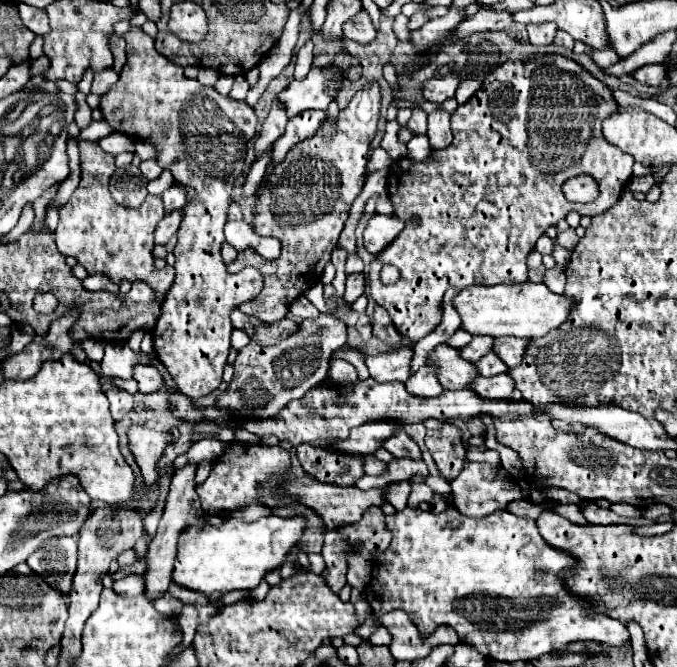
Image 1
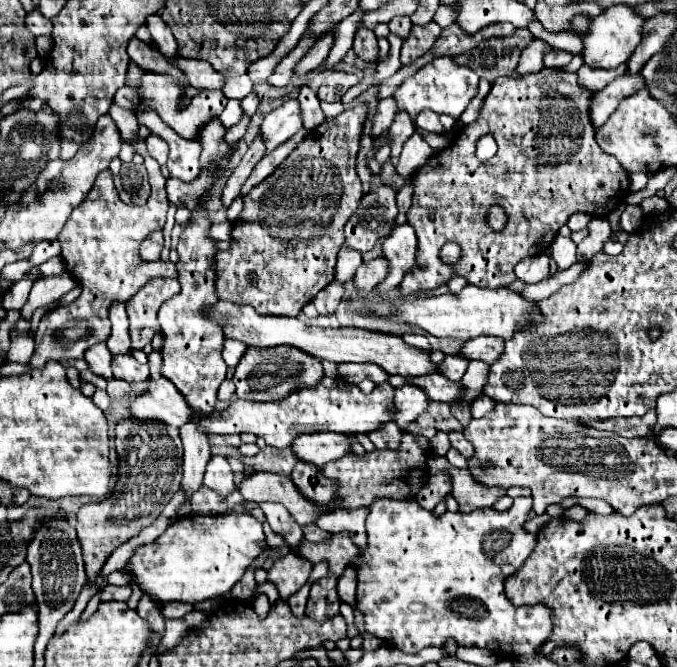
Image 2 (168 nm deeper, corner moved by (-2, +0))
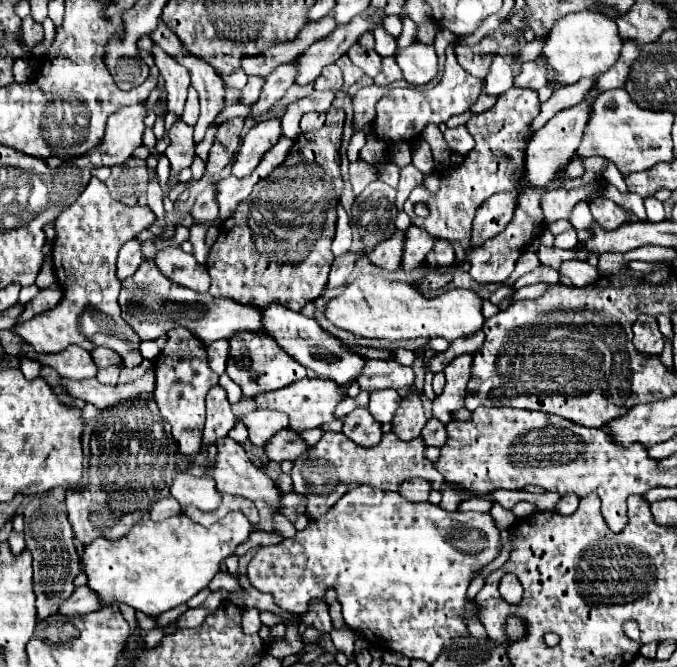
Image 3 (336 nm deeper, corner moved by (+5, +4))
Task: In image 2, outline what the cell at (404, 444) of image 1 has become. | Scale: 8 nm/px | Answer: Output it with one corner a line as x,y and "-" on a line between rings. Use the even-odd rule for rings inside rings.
385,423
381,429
367,433
367,437
373,441
377,449
399,449
403,431
397,427
397,423

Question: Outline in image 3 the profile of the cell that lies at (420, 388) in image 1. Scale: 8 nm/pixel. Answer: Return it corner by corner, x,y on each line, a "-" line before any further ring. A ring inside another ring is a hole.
394,389
374,391
374,393
370,393
368,411
370,411
370,415
374,415
374,419
378,423
390,423
390,419
394,417
400,401
402,401
402,397

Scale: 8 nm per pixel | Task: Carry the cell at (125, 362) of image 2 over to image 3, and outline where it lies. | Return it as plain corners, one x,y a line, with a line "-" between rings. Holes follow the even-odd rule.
98,347
98,349
92,349
90,351
90,355
92,355
92,359
94,359
94,363
96,363
96,367
100,367
100,369
104,369
104,367
122,367
122,361
120,361
120,357
112,351
112,349
106,349
106,347

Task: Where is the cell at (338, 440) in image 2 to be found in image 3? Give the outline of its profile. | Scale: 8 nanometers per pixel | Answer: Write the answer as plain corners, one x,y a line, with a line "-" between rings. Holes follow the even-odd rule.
284,429
266,441
264,453
270,461
296,461
298,457
308,453
308,445
300,439
300,435
296,435
290,429

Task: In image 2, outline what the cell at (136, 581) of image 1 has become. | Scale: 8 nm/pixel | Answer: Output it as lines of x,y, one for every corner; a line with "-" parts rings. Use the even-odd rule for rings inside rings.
107,585
103,595
101,595
101,601
127,601
131,597
131,587
117,587
117,585

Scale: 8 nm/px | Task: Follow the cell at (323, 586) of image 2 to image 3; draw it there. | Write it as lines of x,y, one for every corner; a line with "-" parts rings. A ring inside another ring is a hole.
314,601
310,613
302,615
302,629
306,629
306,627
314,627
320,633
330,633
332,631
328,605
324,601

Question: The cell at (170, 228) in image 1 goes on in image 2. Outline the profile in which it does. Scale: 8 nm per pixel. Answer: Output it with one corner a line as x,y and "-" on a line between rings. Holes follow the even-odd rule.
155,231
141,243
141,257
145,261
157,261
161,249
163,249
163,233

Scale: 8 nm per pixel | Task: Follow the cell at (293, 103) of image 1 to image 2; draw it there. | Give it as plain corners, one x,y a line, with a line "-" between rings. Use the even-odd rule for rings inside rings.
285,99
281,107
273,109
261,123
261,135
267,141
267,151
275,149
303,127
299,99

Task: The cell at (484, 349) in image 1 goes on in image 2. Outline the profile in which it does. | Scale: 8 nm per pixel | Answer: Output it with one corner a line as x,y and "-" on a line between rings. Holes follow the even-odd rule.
461,353
447,355
447,357
443,359
443,363
439,365
439,371
441,371
445,377
449,377
451,381
461,381
461,377
463,377
463,373
465,373
465,369
467,369
467,363
469,363
469,361
465,361
465,357
461,357

